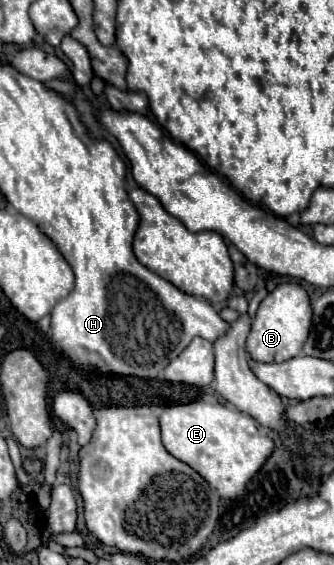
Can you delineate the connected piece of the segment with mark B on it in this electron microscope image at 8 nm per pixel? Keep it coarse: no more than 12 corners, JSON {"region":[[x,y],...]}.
{"region":[[283,283],[255,315],[247,353],[283,363],[311,325],[305,289]]}

